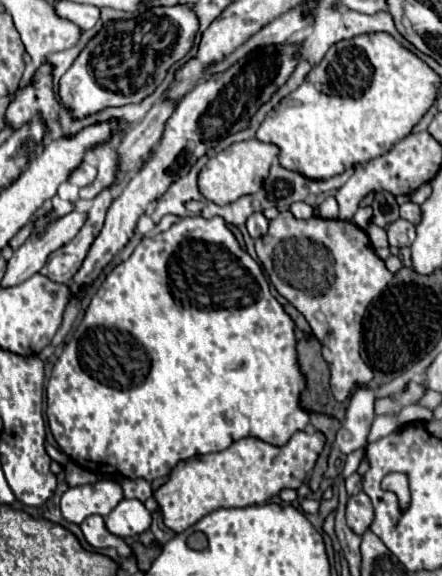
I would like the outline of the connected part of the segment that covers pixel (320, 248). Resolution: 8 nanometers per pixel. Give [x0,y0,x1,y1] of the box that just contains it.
[255,212,393,402]

